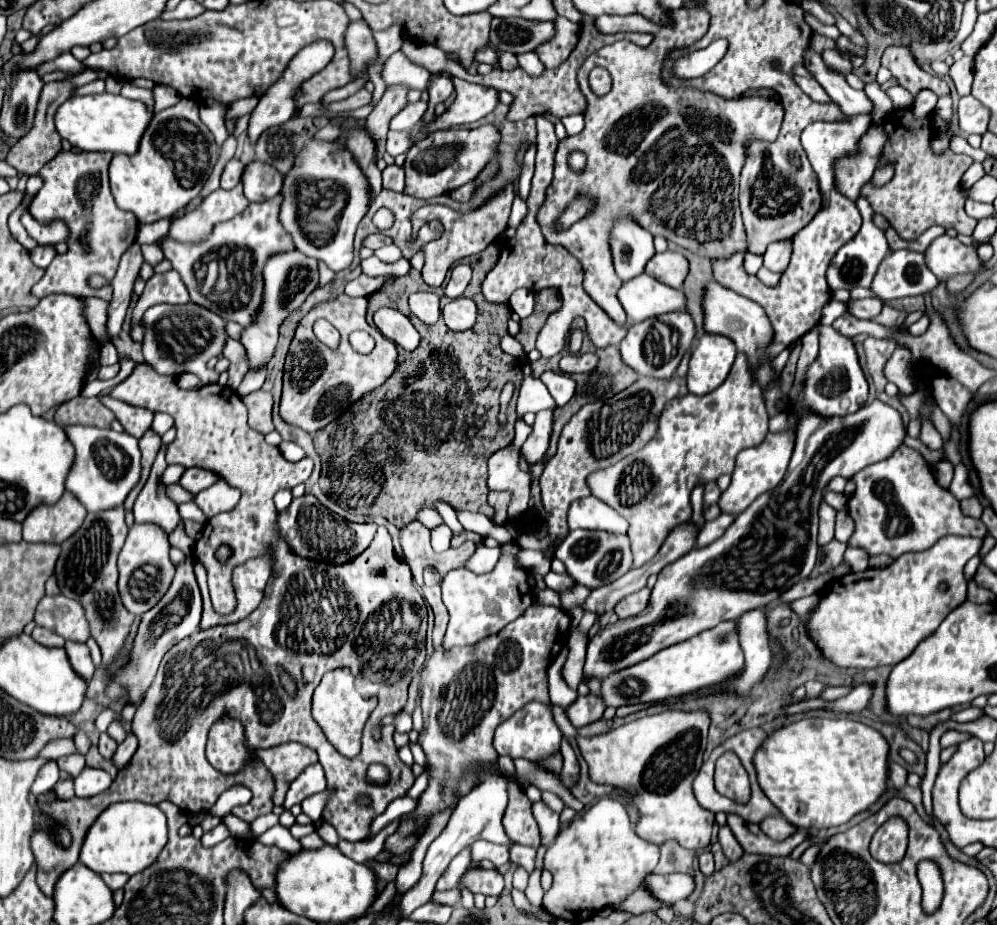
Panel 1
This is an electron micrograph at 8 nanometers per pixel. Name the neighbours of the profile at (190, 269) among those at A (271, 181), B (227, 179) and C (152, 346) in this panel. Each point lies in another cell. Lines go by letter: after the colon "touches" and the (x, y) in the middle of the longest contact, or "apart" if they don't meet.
A: touches (266, 200)
B: apart
C: touches (210, 309)

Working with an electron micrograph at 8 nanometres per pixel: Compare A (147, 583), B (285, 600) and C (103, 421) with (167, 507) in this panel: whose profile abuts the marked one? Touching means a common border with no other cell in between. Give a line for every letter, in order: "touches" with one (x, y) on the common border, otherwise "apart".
A: touches (154, 523)
B: touches (165, 455)
C: apart

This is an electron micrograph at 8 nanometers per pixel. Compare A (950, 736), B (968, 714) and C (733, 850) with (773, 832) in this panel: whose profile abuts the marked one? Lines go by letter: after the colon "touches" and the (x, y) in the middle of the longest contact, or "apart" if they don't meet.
A: apart
B: apart
C: apart

